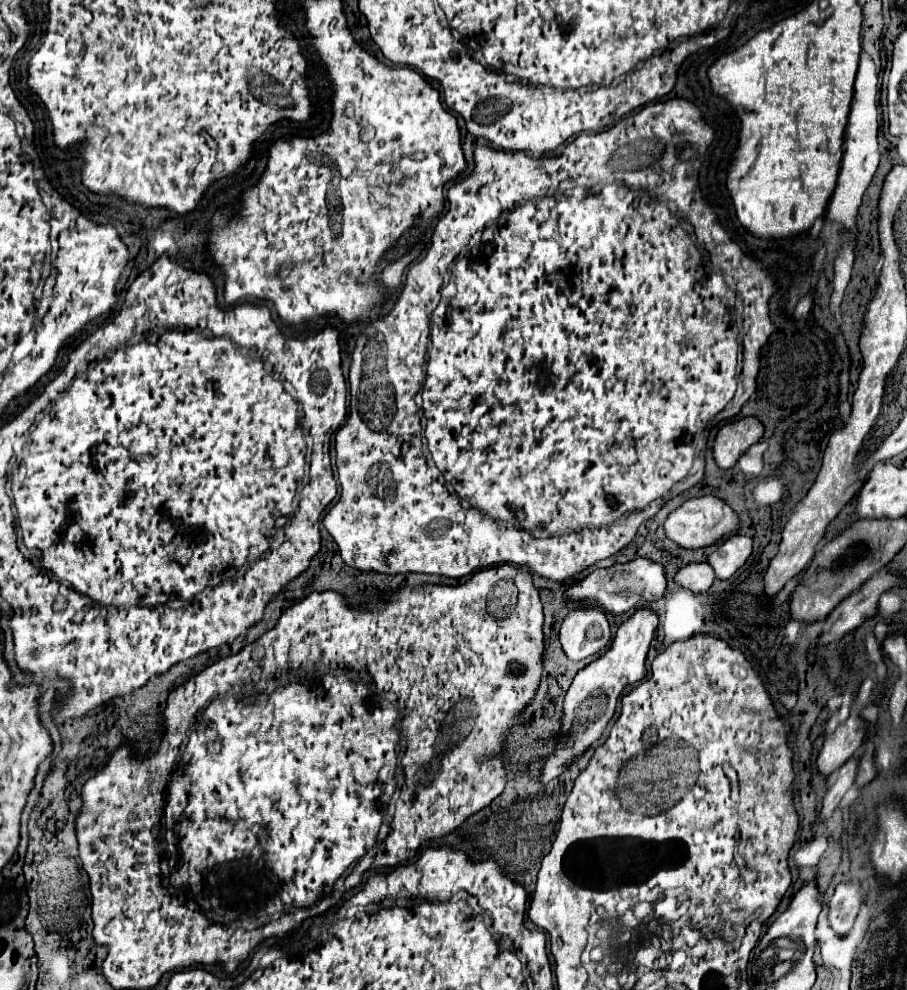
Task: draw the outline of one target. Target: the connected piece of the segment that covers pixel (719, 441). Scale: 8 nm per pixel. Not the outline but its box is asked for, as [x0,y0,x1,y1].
[711,417,763,469]

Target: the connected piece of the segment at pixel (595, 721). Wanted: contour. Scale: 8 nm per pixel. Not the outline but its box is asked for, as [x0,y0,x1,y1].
[541,609,659,783]

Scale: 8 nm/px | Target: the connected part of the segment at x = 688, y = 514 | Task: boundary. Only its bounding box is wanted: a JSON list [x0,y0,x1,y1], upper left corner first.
[663,495,739,549]

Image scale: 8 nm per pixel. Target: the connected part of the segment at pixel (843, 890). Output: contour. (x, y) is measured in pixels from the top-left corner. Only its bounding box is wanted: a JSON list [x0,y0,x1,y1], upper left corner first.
[829,883,861,935]

